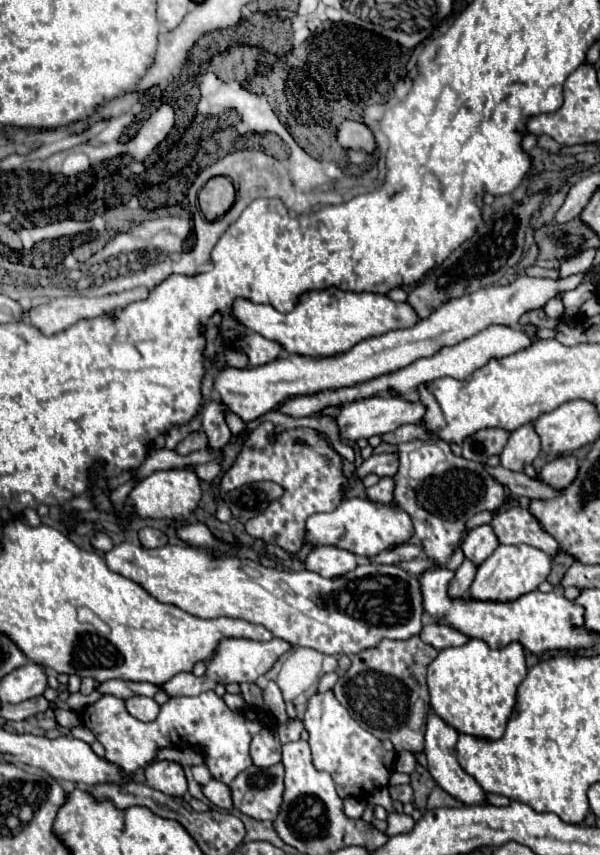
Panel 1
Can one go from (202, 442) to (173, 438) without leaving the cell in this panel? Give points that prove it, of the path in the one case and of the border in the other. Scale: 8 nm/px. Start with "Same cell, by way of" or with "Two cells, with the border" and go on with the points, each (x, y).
Two cells, with the border (175, 450), (175, 448), (178, 446), (178, 443), (180, 443), (180, 441), (183, 441), (191, 432), (201, 430)

